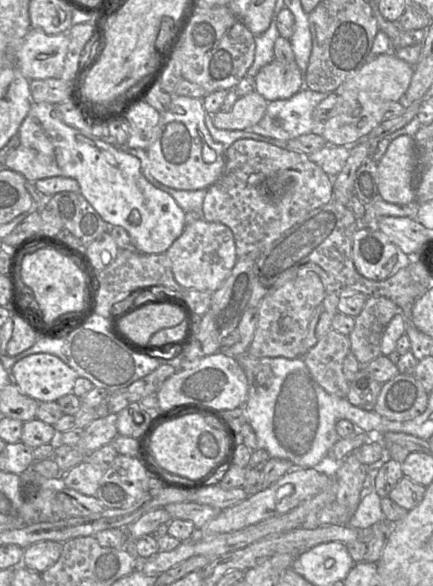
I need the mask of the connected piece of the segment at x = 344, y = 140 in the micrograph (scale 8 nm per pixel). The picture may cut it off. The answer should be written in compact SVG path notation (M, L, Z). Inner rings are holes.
M394 52L369 59L354 76L332 92L338 95L334 115L320 127L320 134L327 145L351 146L369 134L384 120L384 104L402 100L410 85L413 70L412 65L398 58Z

